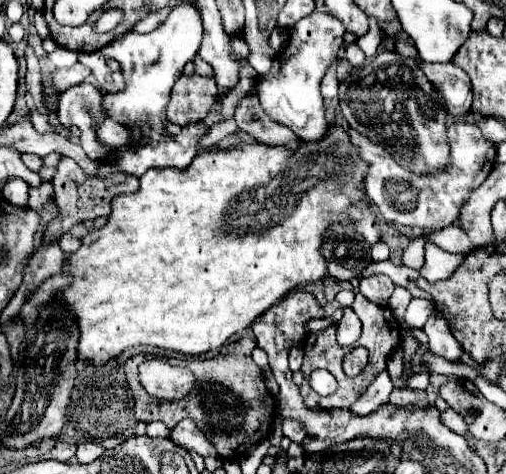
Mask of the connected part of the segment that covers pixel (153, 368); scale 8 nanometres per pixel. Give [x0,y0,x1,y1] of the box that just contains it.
[139,358,195,400]

